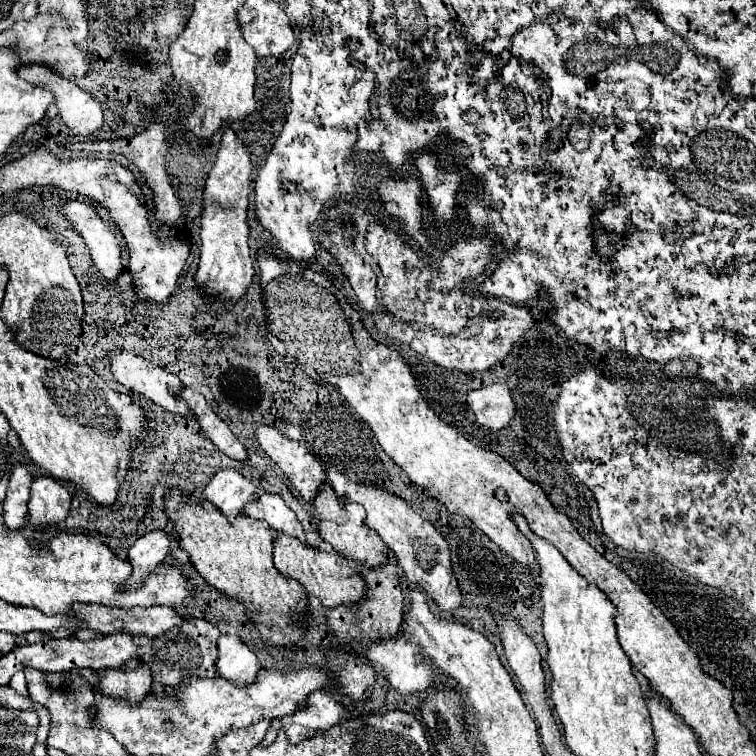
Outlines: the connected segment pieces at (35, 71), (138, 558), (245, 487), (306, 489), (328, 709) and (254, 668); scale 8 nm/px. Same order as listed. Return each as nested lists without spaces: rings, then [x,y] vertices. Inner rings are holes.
[[[36,64],[36,66],[22,66],[18,70],[18,76],[24,78],[30,84],[36,84],[40,88],[46,88],[48,92],[52,92],[54,96],[54,104],[58,108],[58,116],[62,118],[62,124],[66,126],[70,136],[78,136],[78,134],[93,134],[104,122],[104,110],[101,104],[94,102],[92,96],[88,92],[84,92],[82,88],[74,86],[70,80],[64,80],[62,76],[56,76],[52,72],[46,72],[46,66]]]
[[[152,530],[138,538],[134,546],[128,550],[128,562],[132,564],[132,574],[128,582],[124,582],[124,588],[136,590],[144,586],[144,578],[168,556],[170,538],[162,530]]]
[[[220,470],[204,488],[200,500],[212,502],[226,518],[236,518],[248,502],[254,502],[264,492],[256,488],[236,470]]]
[[[256,428],[256,440],[264,448],[264,452],[280,466],[286,478],[296,486],[304,502],[312,502],[326,482],[324,464],[304,446],[286,438],[276,428]]]
[[[316,690],[308,696],[308,706],[296,714],[282,718],[282,730],[288,736],[288,742],[298,744],[304,738],[312,738],[316,732],[324,732],[334,724],[340,724],[348,718],[348,710],[338,704],[328,692]]]
[[[236,636],[218,638],[216,674],[236,686],[248,686],[256,682],[260,670],[258,656]]]

